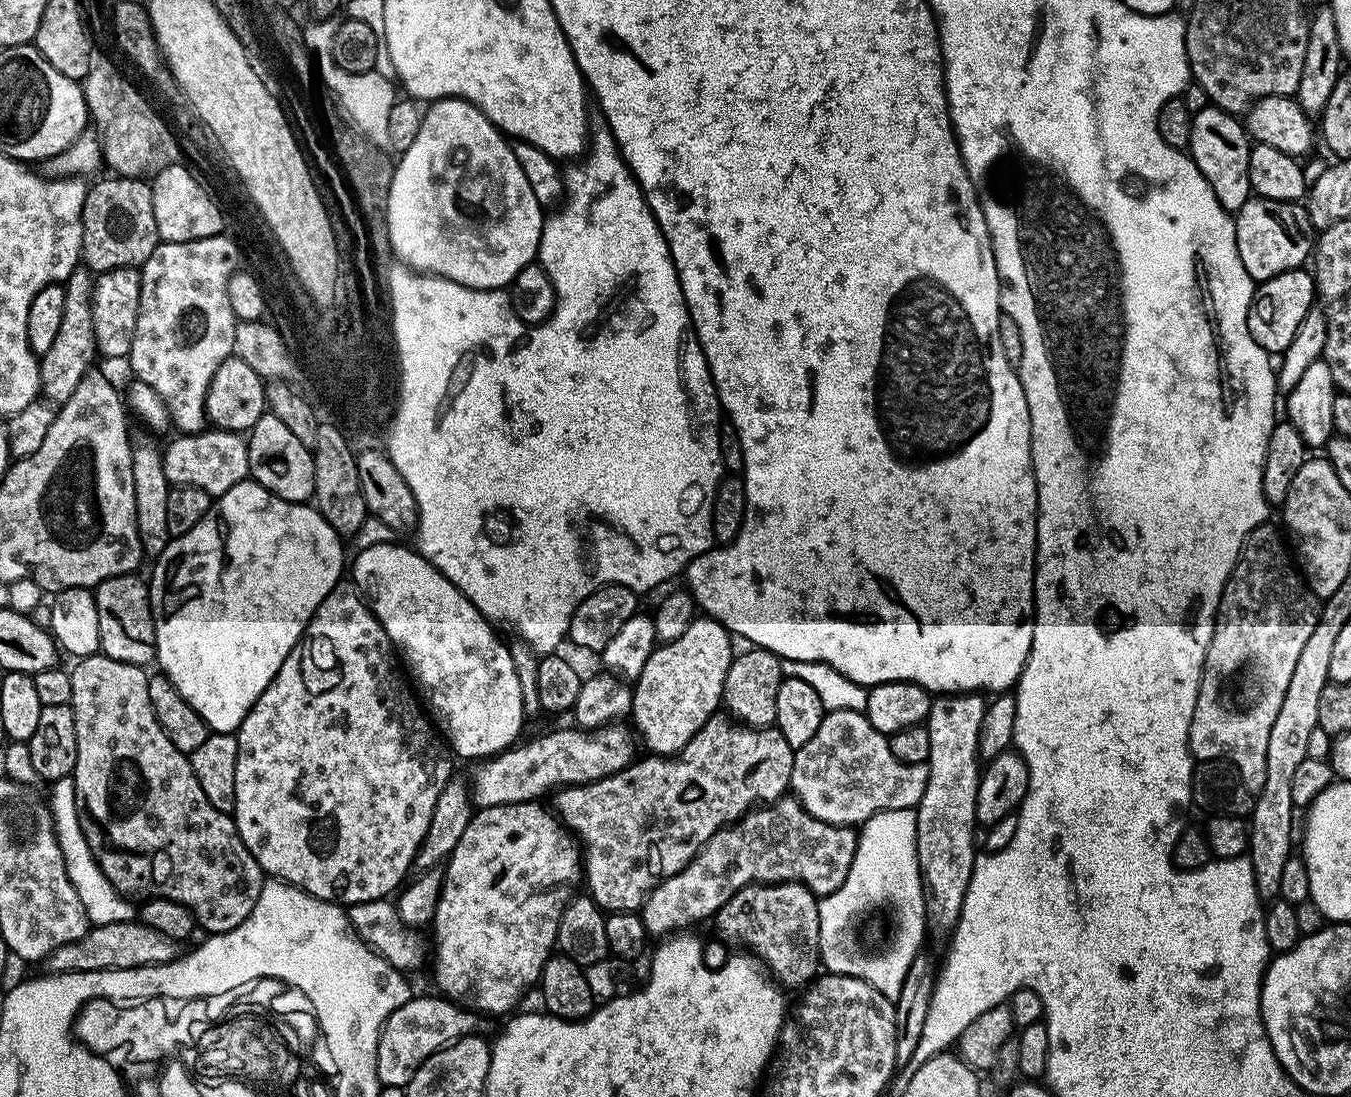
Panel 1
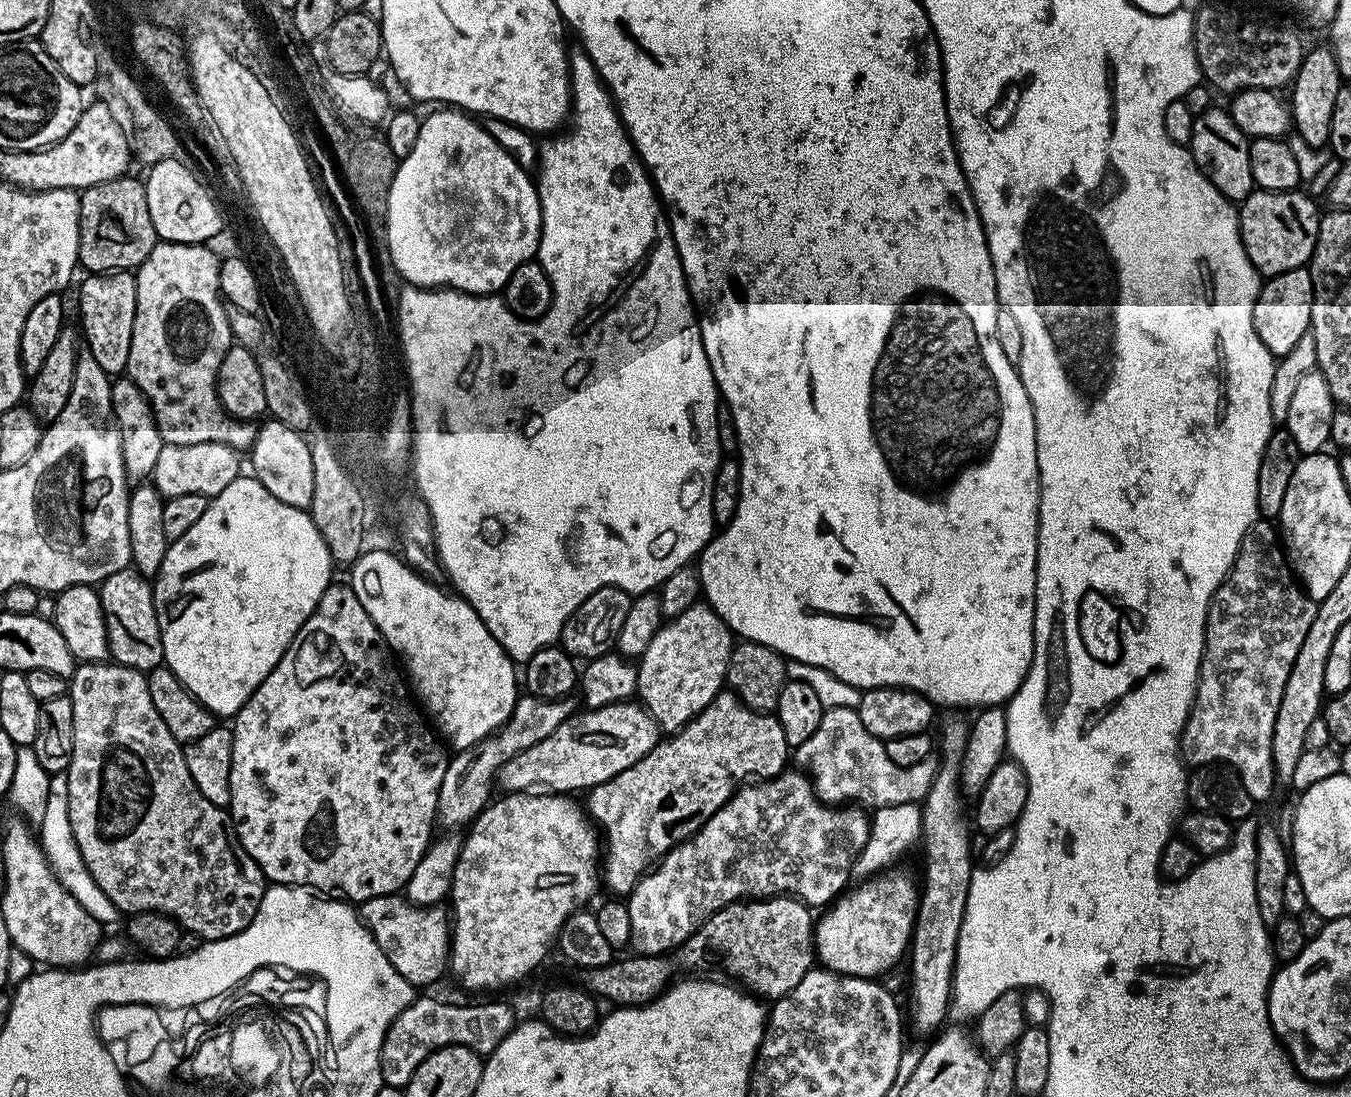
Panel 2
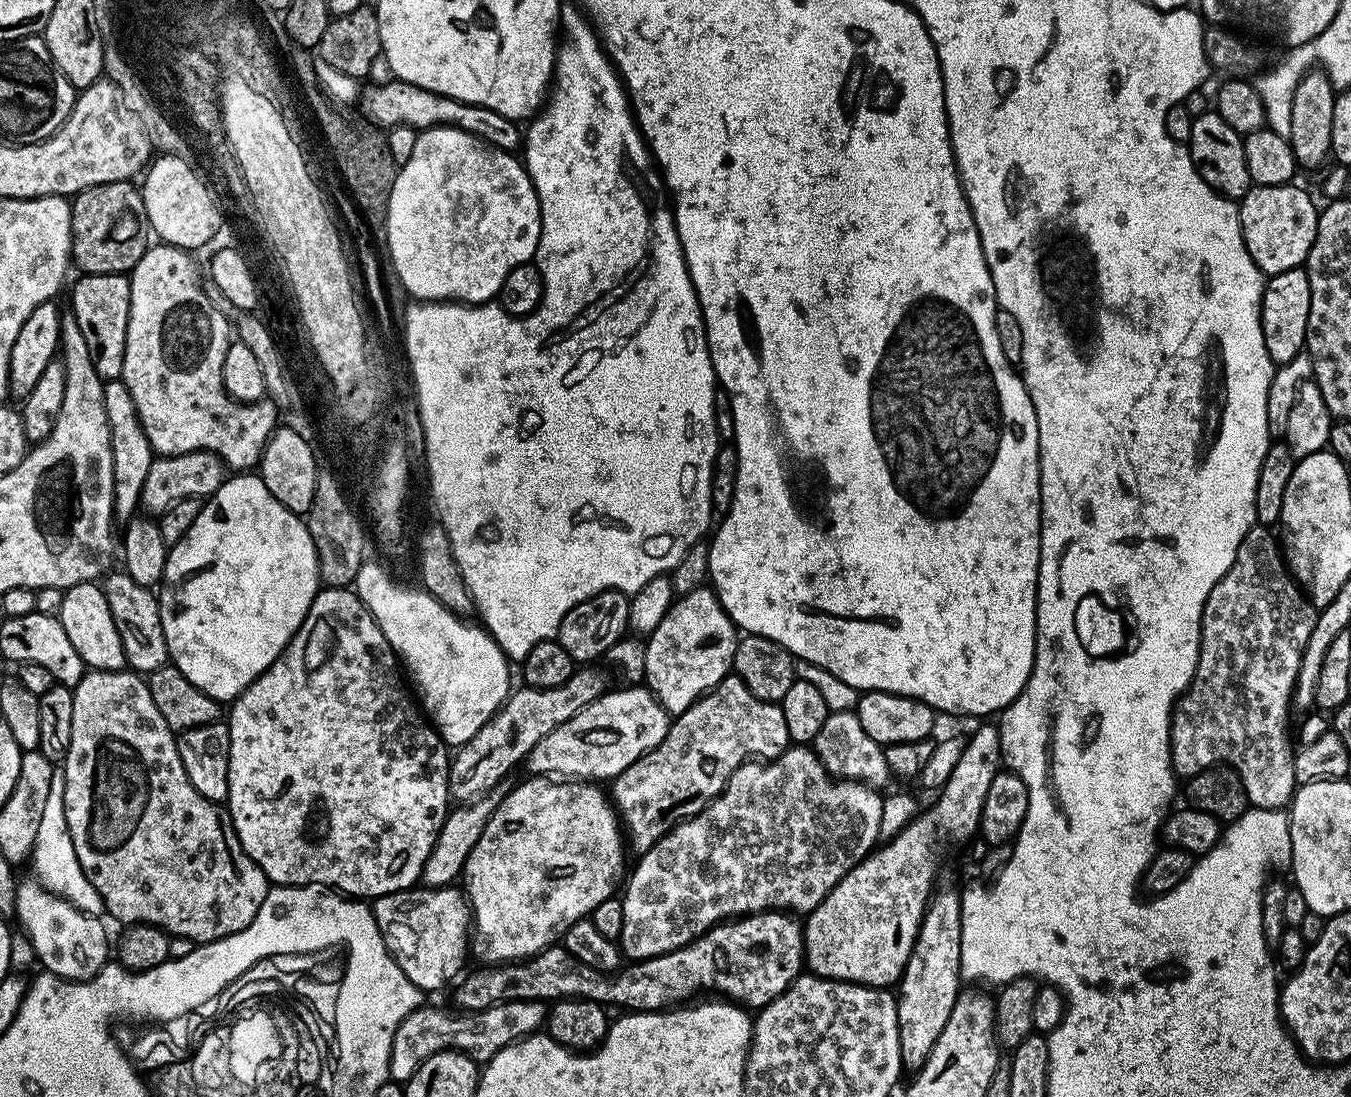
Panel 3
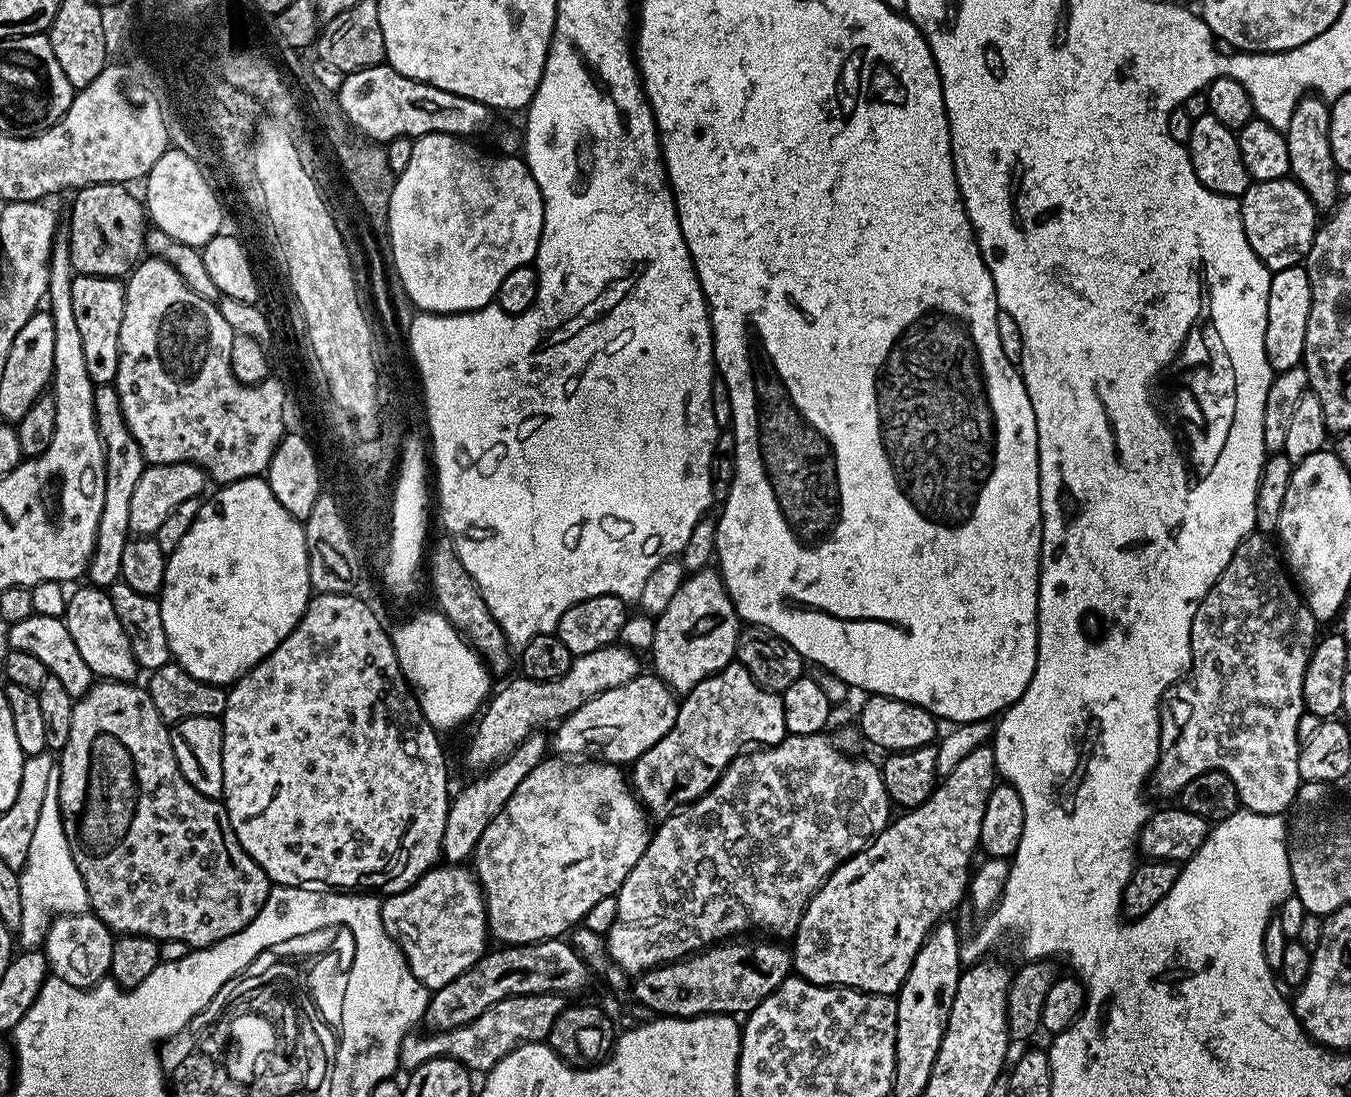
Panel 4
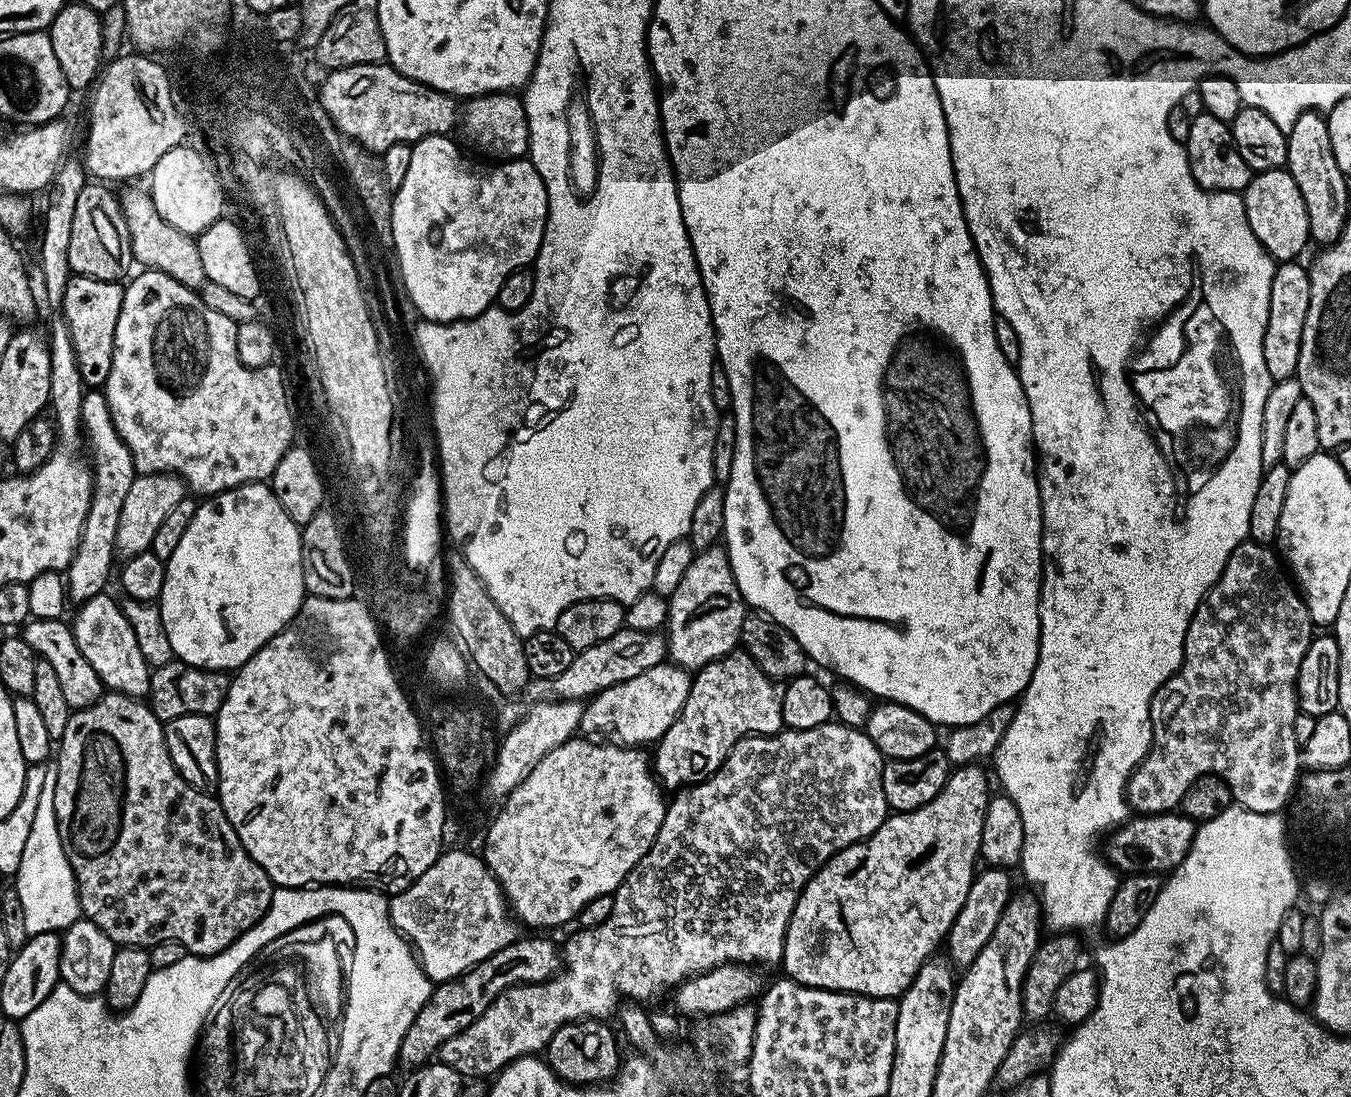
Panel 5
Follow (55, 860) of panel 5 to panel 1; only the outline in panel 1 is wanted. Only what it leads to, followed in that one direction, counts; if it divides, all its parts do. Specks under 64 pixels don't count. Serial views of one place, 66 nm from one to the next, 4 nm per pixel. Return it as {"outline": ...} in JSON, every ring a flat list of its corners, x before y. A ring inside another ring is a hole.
{"outline":[[71,776,61,780,53,780,50,788,52,788,52,793,46,796,46,803,49,812,52,813,52,825,56,827,56,837,58,838,58,846,62,850,66,874,70,878,74,890,78,890,78,894,82,898,82,906,86,910,89,921,107,922,133,919,133,901,122,898,115,886,106,878,106,874,102,874,102,870,86,842,86,836,82,834,80,811,76,806,75,780]]}

